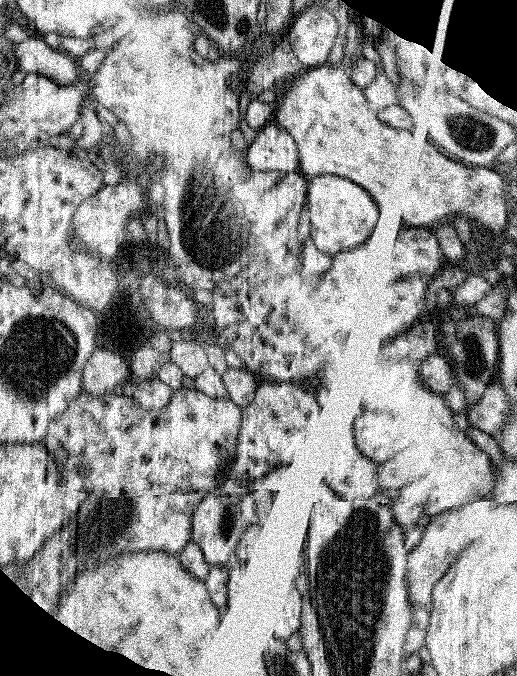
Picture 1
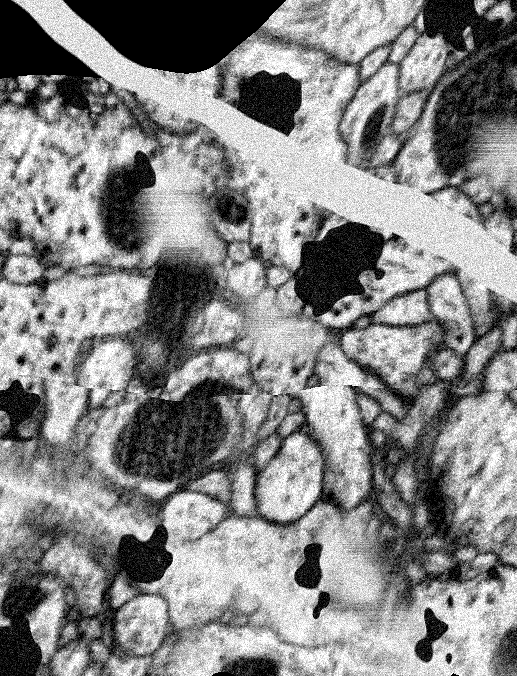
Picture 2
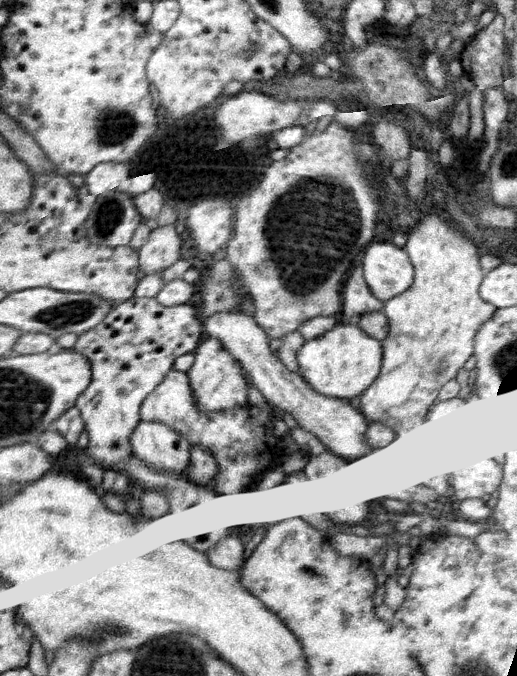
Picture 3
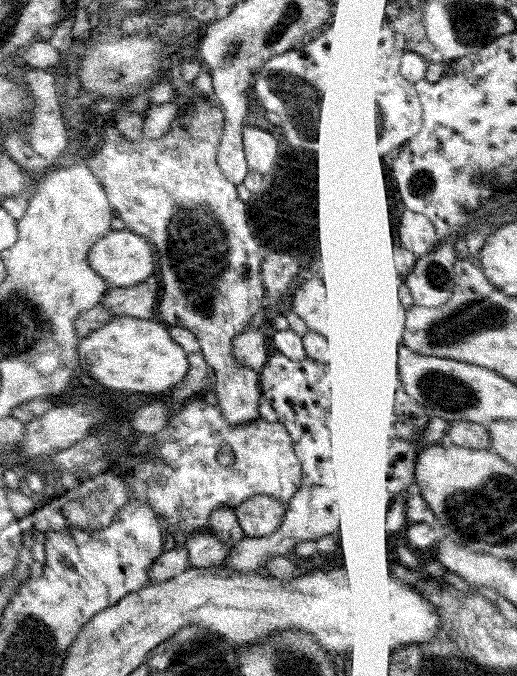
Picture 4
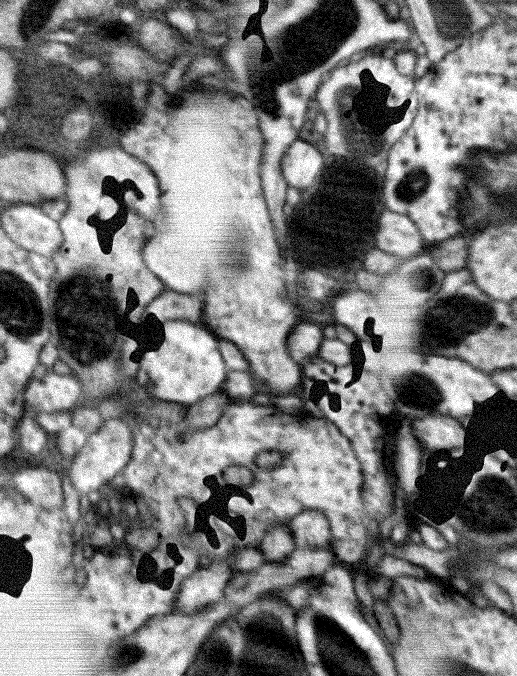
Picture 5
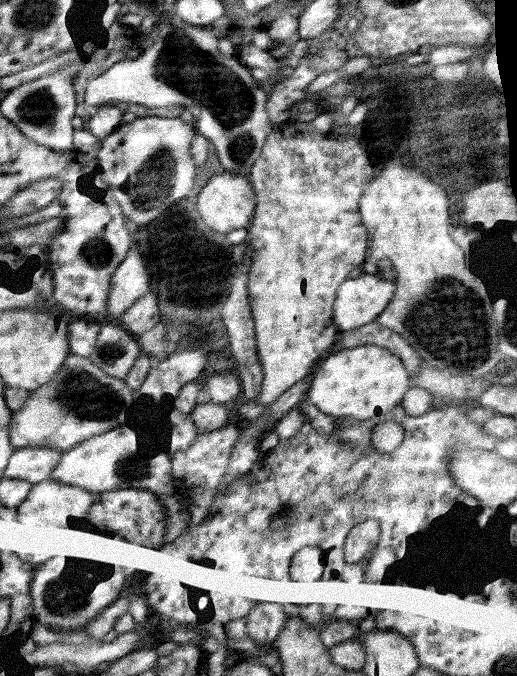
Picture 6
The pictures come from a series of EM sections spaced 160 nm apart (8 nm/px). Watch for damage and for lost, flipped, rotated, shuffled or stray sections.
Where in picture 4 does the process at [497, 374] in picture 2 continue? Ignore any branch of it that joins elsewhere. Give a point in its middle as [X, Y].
[176, 561]

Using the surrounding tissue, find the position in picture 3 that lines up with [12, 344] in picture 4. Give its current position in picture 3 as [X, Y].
[436, 377]

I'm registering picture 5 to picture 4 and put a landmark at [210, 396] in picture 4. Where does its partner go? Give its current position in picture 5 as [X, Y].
[243, 406]

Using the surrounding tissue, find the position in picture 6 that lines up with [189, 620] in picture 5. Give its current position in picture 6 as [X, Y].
[388, 675]

